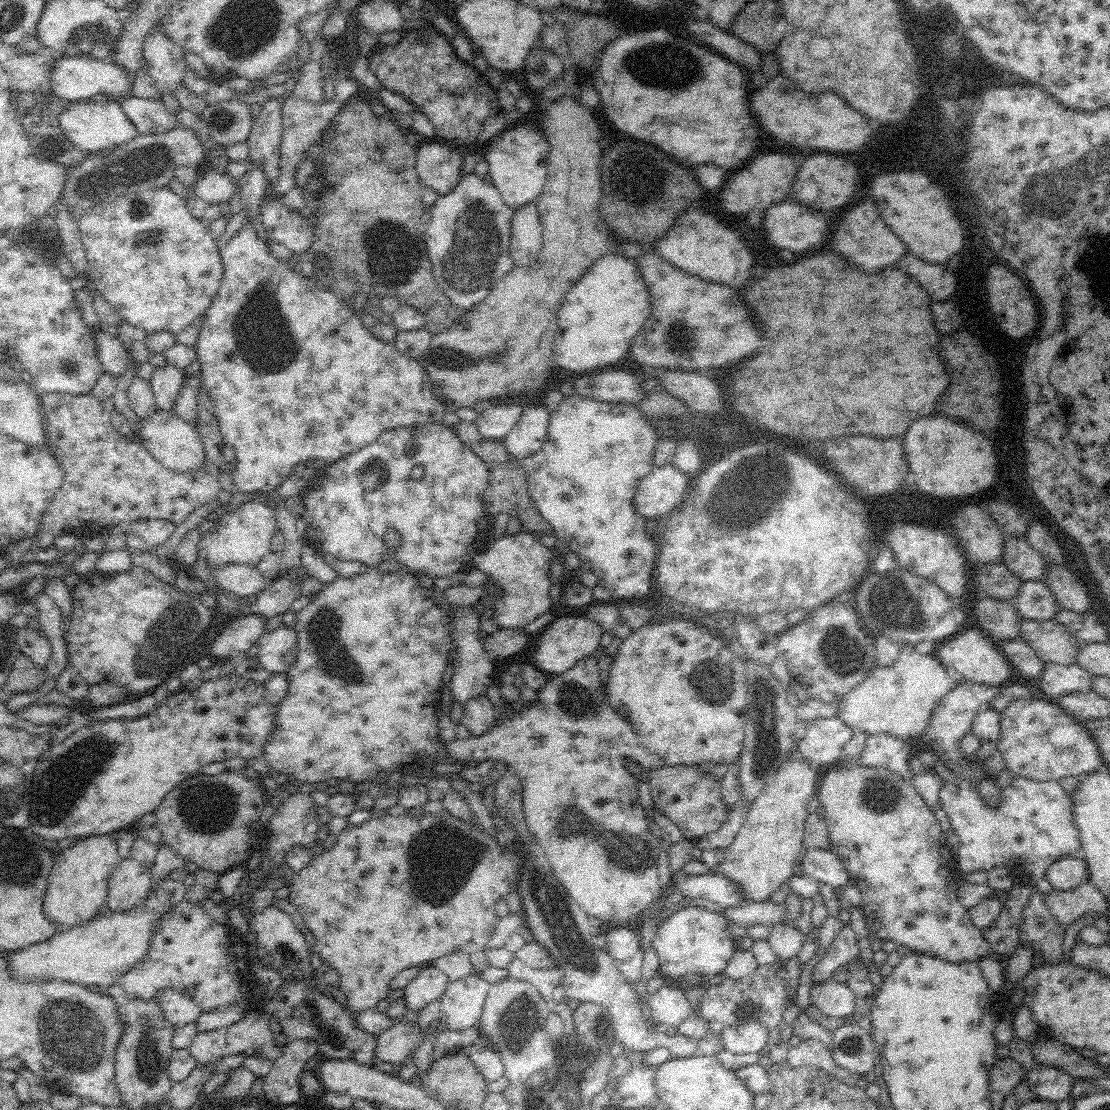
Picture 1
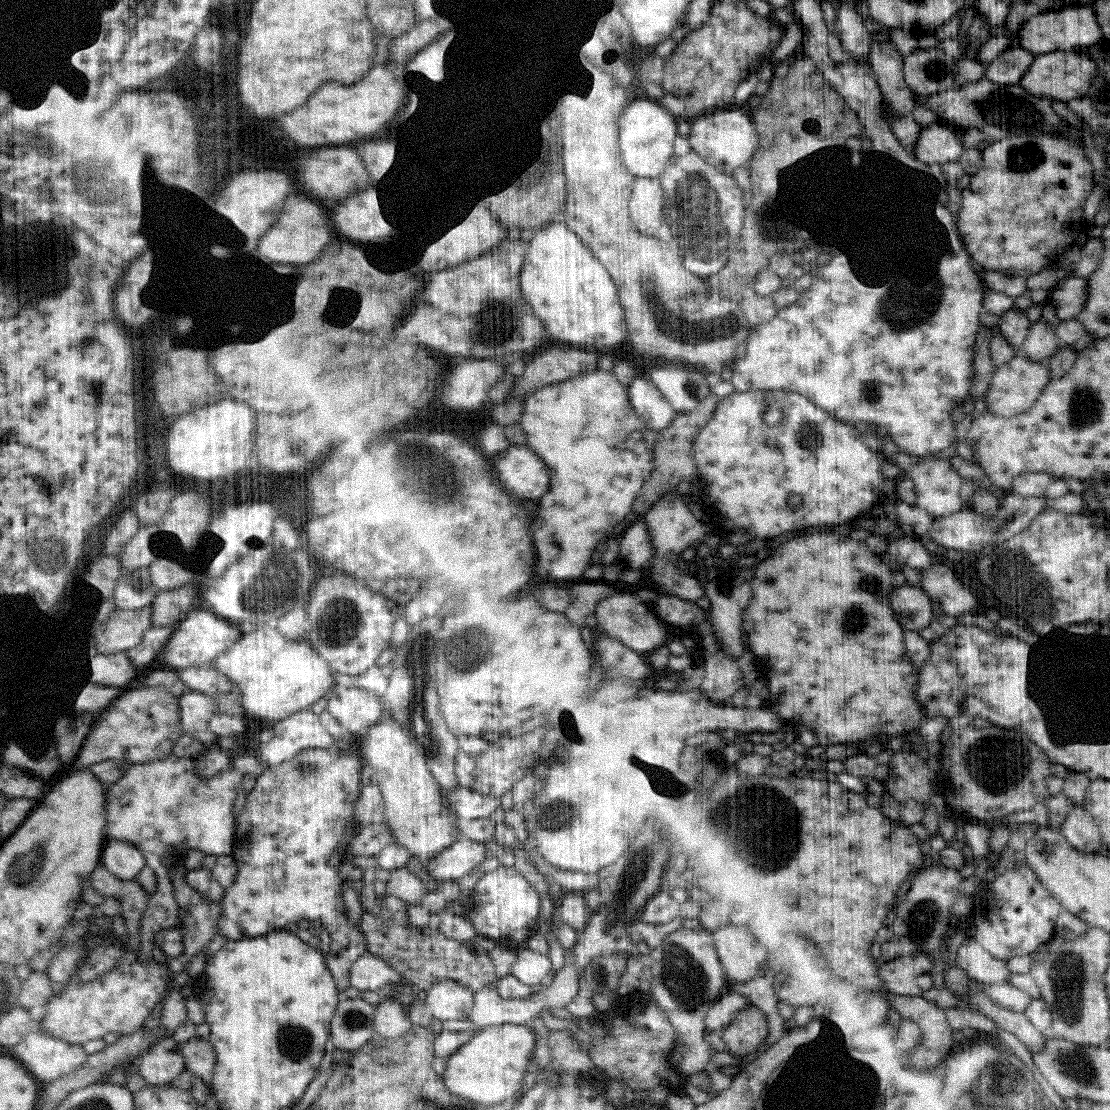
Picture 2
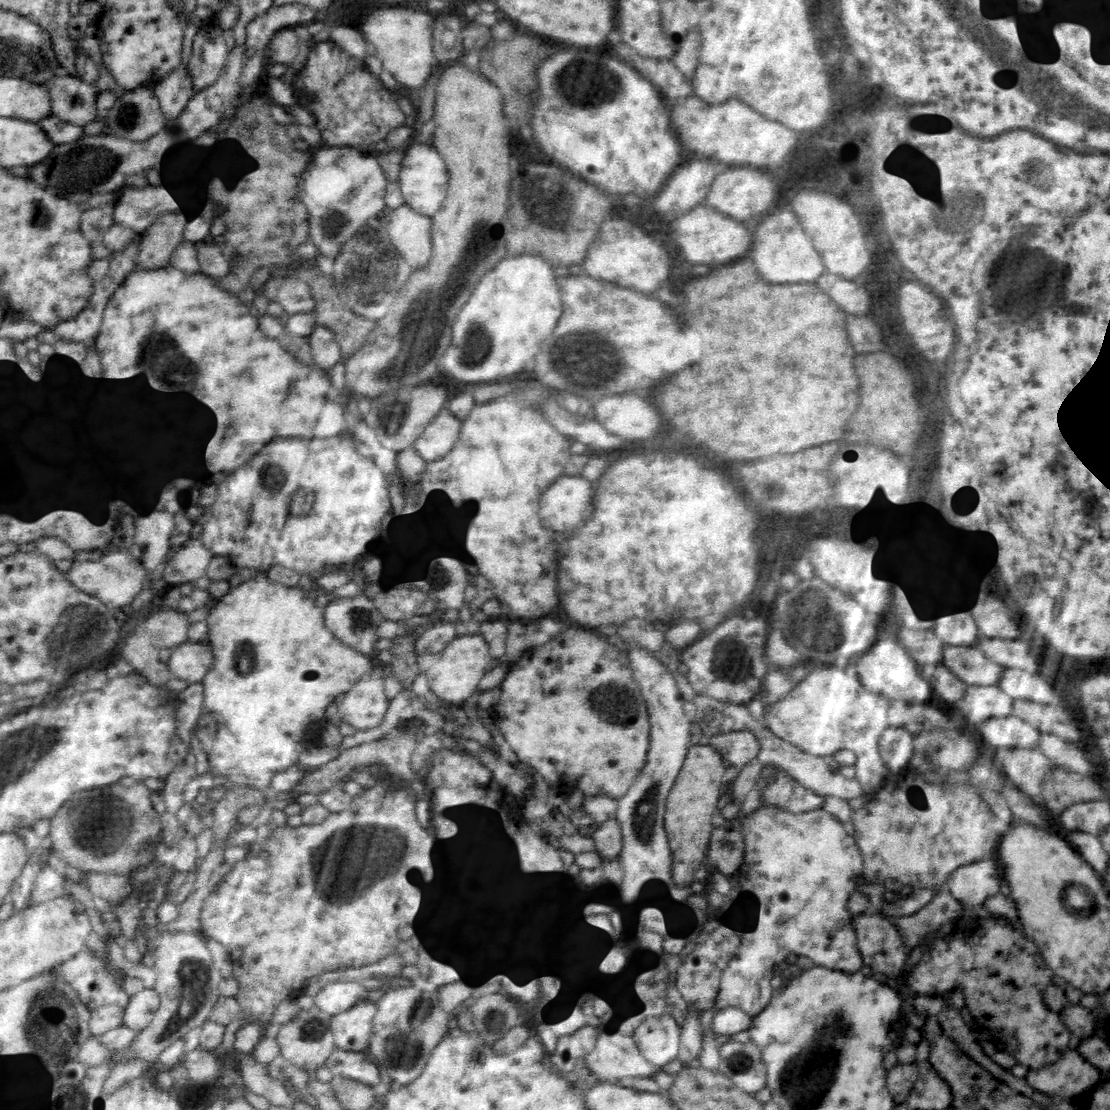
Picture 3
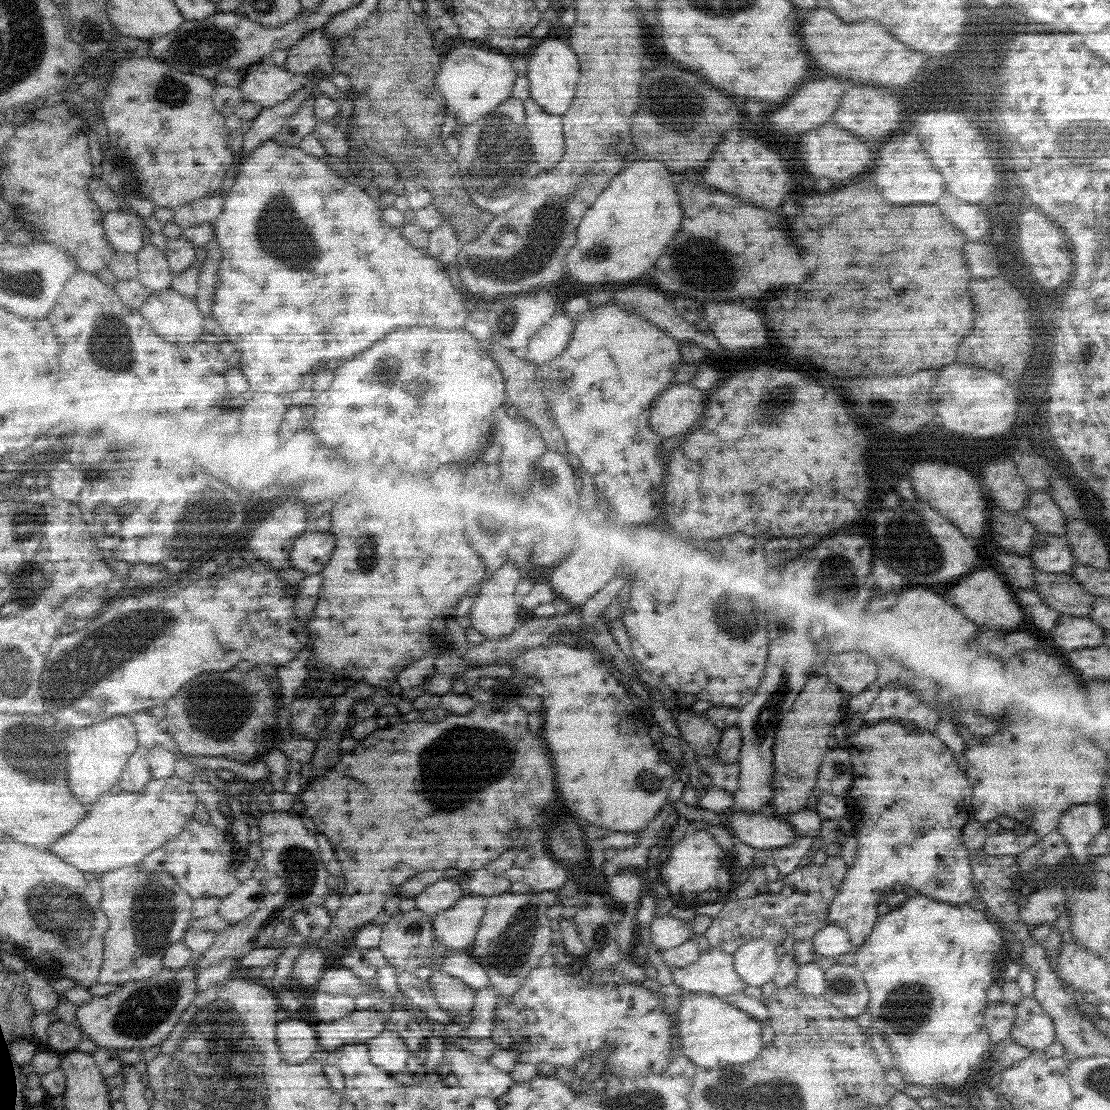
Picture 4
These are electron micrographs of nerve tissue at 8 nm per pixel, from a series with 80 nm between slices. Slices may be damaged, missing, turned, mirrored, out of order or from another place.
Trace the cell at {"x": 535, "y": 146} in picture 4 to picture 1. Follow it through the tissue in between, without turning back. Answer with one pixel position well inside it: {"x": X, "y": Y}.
{"x": 527, "y": 244}

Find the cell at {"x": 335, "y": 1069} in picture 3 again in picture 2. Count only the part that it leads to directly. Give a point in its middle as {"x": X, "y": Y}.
{"x": 718, "y": 1015}

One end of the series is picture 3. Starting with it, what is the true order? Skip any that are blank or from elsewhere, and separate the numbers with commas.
3, 4, 2, 1

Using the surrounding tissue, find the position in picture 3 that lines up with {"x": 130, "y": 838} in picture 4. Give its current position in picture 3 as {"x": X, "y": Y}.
{"x": 21, "y": 960}

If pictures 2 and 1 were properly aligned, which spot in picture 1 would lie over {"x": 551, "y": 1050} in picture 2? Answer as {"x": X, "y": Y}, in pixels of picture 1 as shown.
{"x": 654, "y": 1088}

